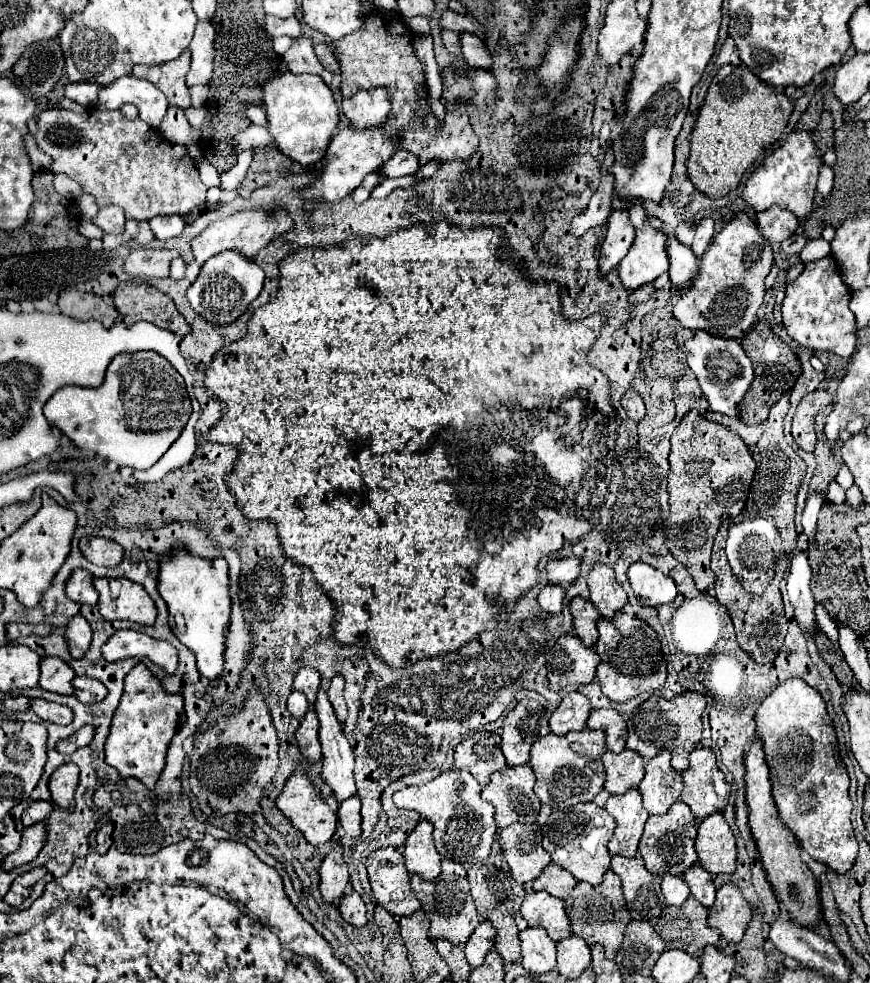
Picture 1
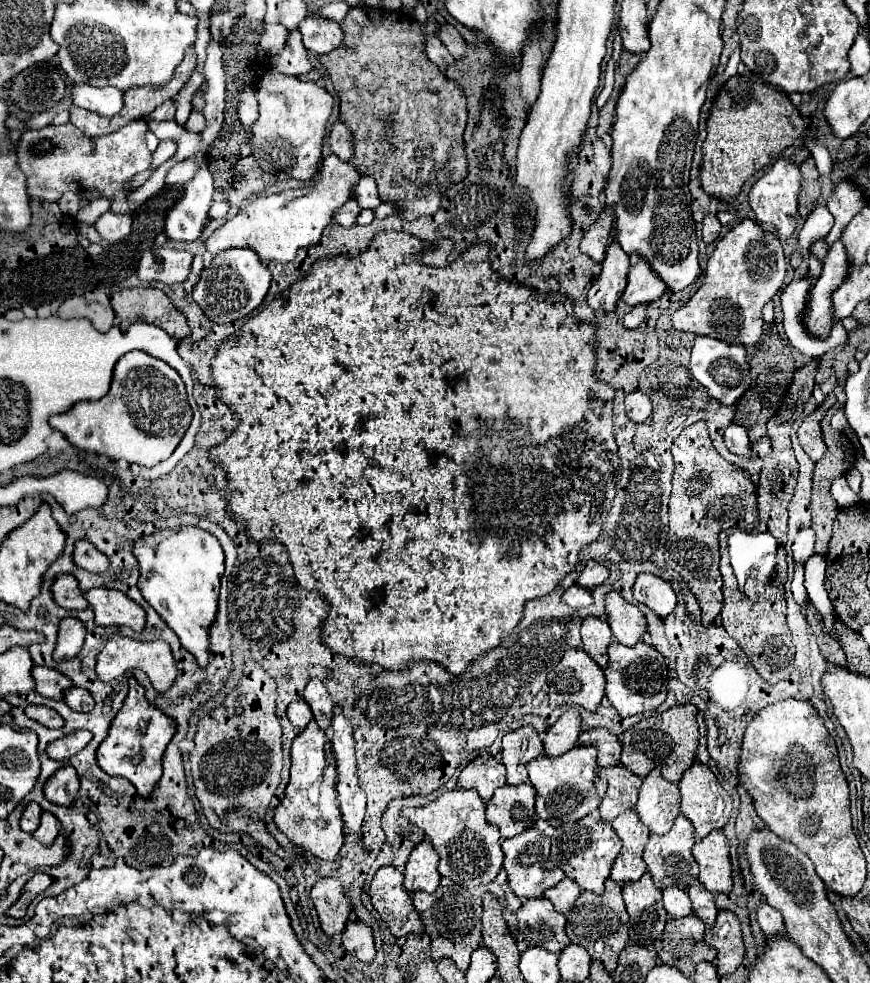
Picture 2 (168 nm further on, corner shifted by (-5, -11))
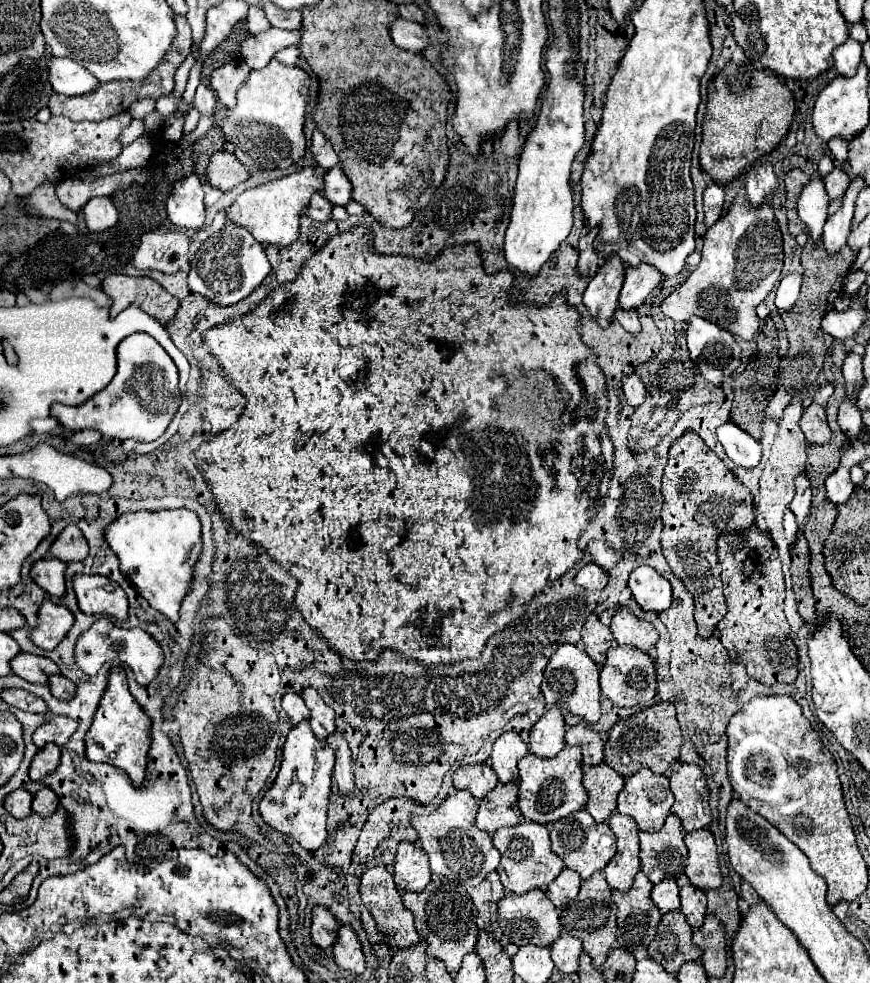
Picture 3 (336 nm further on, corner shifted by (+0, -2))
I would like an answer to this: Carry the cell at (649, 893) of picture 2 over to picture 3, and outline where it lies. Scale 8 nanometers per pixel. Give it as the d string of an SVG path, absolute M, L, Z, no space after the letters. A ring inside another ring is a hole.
M639 871L635 875L635 881L631 885L631 889L627 893L619 893L619 891L613 891L611 899L615 901L617 905L617 947L625 947L625 949L631 949L631 951L637 951L639 947L647 947L653 937L655 937L655 927L661 919L661 913L659 909L653 905L653 899L651 899L651 889L653 889L653 883L647 879L647 875L643 871Z

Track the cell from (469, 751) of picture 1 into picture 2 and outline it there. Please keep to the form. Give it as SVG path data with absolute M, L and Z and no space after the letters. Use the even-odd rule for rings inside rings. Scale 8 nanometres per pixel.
M482 754L460 772L460 788L474 788L488 802L496 788L506 784L506 768L490 754Z

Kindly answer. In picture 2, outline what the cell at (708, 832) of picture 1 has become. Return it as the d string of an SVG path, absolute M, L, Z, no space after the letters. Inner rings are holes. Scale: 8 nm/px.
M714 830L694 844L692 854L700 868L698 880L712 894L728 894L732 890L732 864L728 850L728 838L722 830Z

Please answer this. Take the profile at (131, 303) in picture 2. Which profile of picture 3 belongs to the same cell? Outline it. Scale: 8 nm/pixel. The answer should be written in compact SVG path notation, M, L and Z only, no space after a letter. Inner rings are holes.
M109 275L103 279L101 287L111 299L113 317L127 307L139 307L161 325L167 325L175 319L179 309L179 301L149 277Z

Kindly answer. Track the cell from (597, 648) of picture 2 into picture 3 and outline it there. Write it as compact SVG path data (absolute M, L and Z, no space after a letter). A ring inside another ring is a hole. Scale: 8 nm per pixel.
M591 615L581 631L581 643L585 653L601 667L605 663L605 653L613 643L611 629L599 621L597 615Z

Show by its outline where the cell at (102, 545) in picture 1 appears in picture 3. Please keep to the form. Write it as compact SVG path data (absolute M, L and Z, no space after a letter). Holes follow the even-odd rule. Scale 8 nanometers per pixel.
M69 525L51 545L51 555L65 563L83 561L89 555L89 543L85 541L85 535L77 525Z

